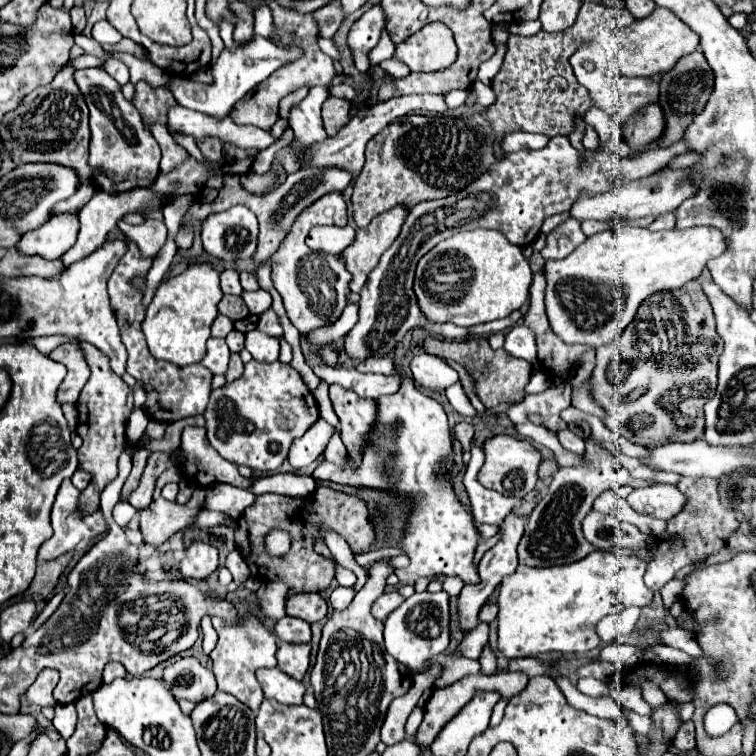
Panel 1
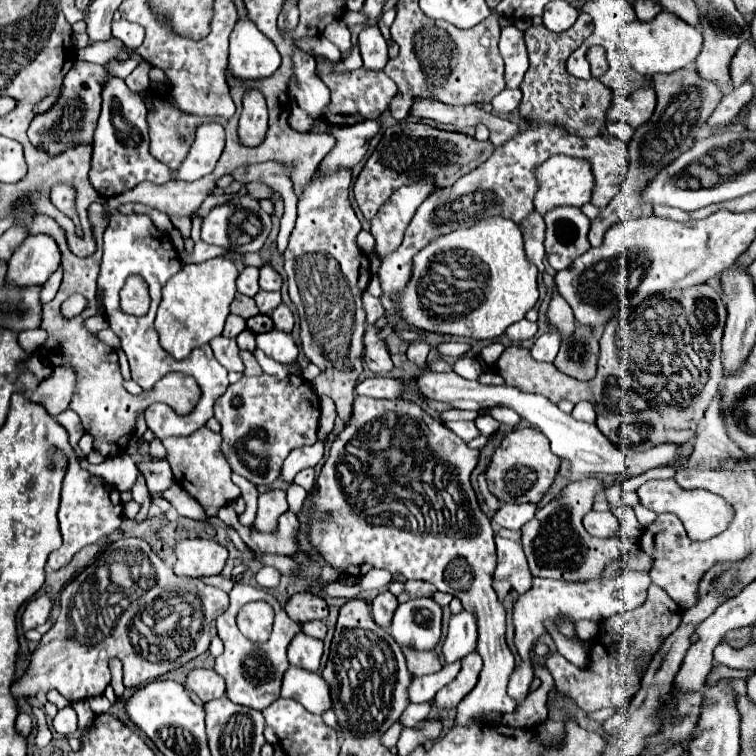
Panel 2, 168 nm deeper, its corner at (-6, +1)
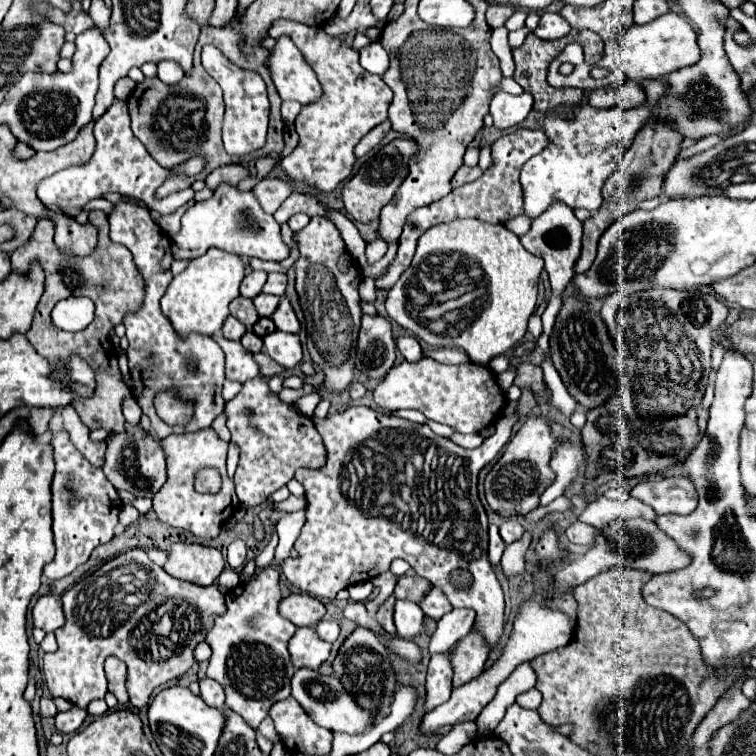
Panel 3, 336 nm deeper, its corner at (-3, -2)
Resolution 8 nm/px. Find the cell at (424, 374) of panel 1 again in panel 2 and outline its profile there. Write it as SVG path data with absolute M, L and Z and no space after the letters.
M414 341L414 343L410 343L406 355L408 355L408 359L410 359L416 367L426 369L426 367L428 367L428 363L426 363L428 351L430 351L430 345L428 345L428 343L424 343L424 341Z

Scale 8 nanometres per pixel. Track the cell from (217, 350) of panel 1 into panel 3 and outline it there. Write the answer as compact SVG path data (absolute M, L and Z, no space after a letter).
M215 336L219 346L225 352L225 378L235 382L247 382L259 376L259 366L253 360L253 354L247 352L241 342L231 342L225 336Z

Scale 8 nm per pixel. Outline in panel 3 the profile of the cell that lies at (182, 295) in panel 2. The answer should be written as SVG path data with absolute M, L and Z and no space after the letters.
M209 248L207 254L191 260L187 268L171 280L165 296L161 298L161 310L181 336L187 336L189 332L211 336L221 330L225 318L229 316L229 302L239 296L239 284L243 278L245 264L241 256L219 248Z

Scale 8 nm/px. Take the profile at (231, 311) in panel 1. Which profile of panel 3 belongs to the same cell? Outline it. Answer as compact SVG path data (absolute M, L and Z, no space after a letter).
M243 296L235 298L235 300L229 304L229 310L231 310L231 316L237 318L241 324L245 324L249 330L251 330L253 324L259 320L259 314L257 314L257 310L255 310L255 306L253 306L253 300L249 300L249 298L243 298Z

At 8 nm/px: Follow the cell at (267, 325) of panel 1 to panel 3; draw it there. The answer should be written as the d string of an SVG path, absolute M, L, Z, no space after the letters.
M281 298L281 304L271 318L273 318L277 330L281 330L281 332L299 332L299 328L301 328L301 324L299 324L287 298Z

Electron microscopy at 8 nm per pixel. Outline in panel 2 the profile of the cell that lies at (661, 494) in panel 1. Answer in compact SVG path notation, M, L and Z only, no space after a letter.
M674 479L646 481L644 485L638 487L636 493L640 497L640 505L644 505L646 509L652 509L658 515L662 515L662 513L676 515L684 523L684 527L690 531L690 539L694 539L694 541L706 541L710 537L722 533L734 519L734 511L730 509L730 503L724 497L718 497L706 489L686 491L686 489L678 487L674 483Z

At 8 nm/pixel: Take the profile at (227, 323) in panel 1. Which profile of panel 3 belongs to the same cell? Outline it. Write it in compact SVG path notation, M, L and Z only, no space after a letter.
M229 316L229 318L225 320L223 328L221 328L223 336L225 336L225 338L229 338L229 340L241 340L241 336L245 334L245 330L247 330L247 328L245 328L239 320L235 320L233 316Z

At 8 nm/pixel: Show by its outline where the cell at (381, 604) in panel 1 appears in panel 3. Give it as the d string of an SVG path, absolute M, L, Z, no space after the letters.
M391 594L377 610L377 622L381 624L381 628L385 632L395 634L395 624L393 624L393 604L395 604L395 596Z

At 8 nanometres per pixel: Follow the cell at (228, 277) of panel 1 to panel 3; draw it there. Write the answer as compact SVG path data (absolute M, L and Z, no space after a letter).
M253 270L253 272L249 272L249 274L243 278L243 282L241 282L241 296L245 296L245 298L255 298L255 296L261 292L265 280L267 280L267 272L263 272L263 270Z

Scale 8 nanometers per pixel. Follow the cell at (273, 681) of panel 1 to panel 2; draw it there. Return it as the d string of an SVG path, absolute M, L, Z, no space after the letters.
M288 667L288 671L284 673L280 697L296 699L310 713L316 713L316 715L332 707L328 683L322 679L322 675L306 669L296 669L296 667Z

